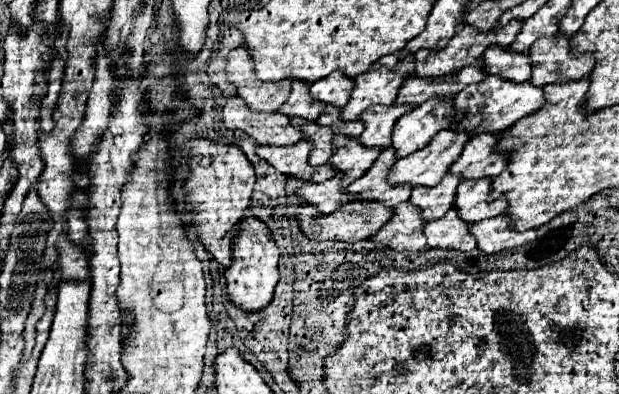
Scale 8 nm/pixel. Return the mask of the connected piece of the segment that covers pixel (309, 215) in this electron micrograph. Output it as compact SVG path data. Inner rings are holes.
M351 201L344 204L339 210L335 210L335 214L323 216L323 214L319 214L319 210L315 210L315 206L297 206L293 212L293 218L297 218L301 232L309 240L357 242L357 240L371 238L371 234L375 234L375 230L379 230L387 222L387 218L391 218L391 208L383 208L379 202ZM347 210L358 212L347 212Z

